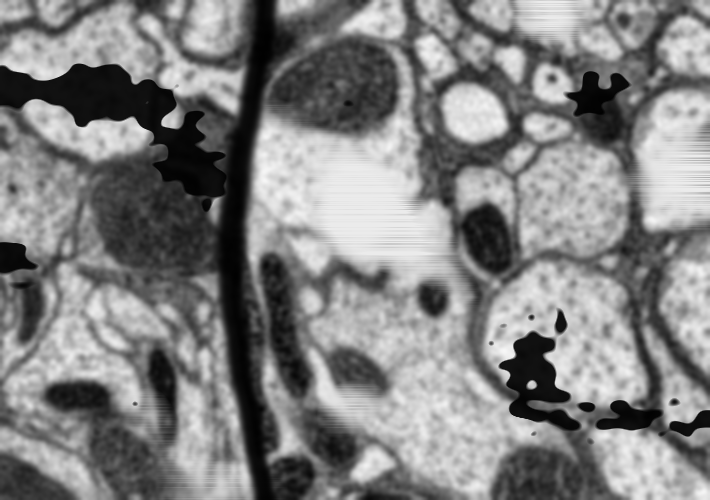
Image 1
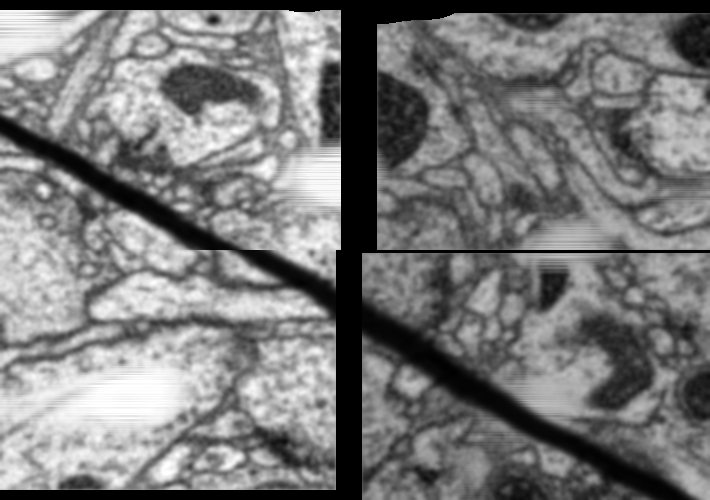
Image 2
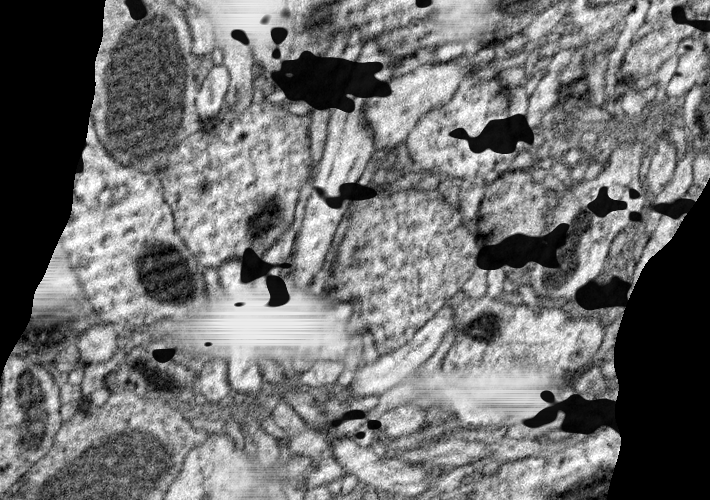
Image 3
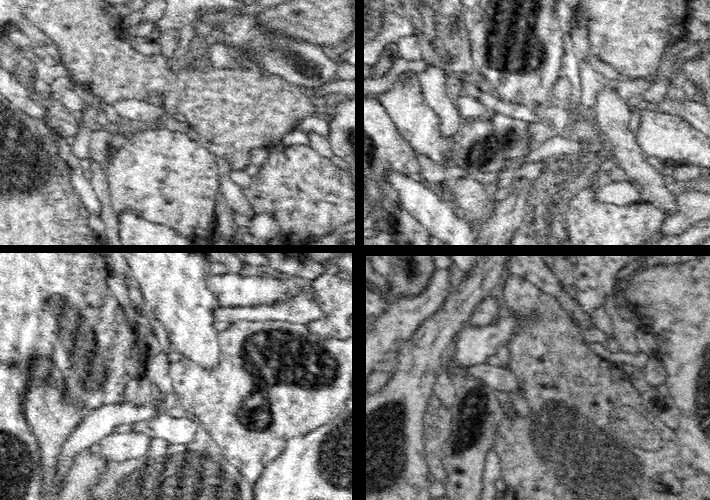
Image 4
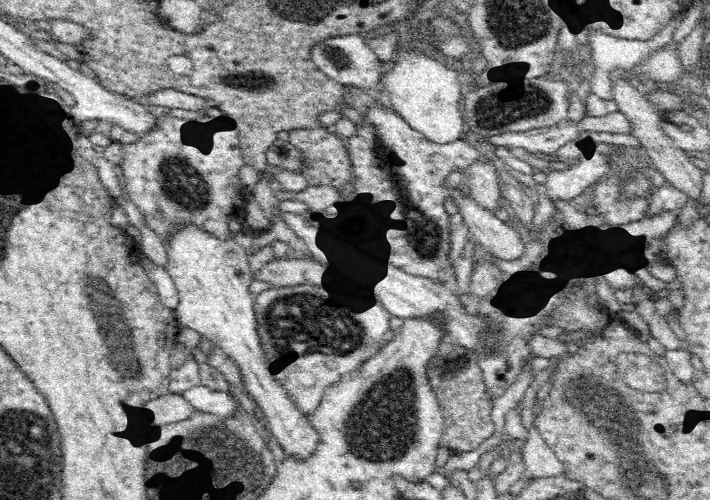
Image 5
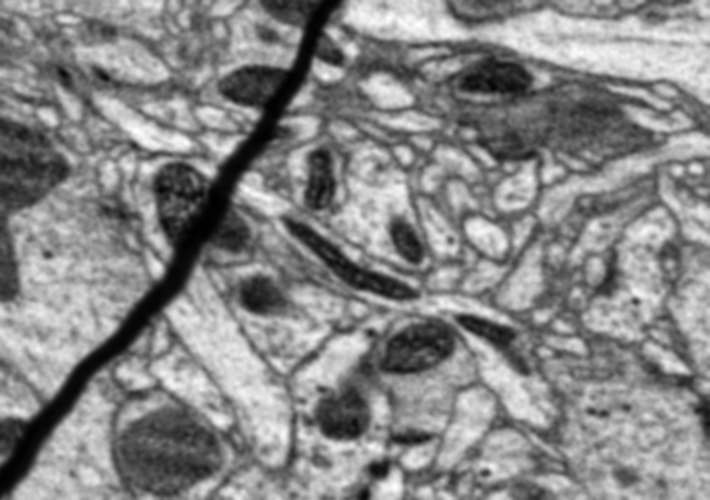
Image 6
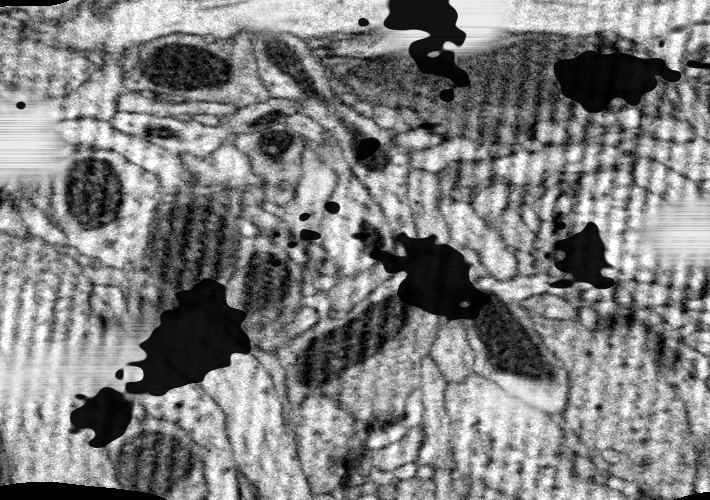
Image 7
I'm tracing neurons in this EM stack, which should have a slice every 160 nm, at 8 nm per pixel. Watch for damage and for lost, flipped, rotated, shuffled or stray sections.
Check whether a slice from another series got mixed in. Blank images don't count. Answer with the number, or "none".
1

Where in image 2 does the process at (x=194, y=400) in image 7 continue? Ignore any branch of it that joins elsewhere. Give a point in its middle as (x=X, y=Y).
(x=219, y=456)

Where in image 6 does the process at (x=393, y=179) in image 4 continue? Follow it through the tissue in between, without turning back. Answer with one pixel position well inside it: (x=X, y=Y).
(x=491, y=239)

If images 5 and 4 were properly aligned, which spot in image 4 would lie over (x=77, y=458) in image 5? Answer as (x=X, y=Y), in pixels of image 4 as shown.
(x=29, y=471)

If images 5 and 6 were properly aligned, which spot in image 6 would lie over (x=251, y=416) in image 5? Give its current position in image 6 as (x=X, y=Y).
(x=233, y=403)

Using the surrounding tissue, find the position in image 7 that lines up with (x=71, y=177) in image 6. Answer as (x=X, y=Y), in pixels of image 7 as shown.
(x=4, y=185)

